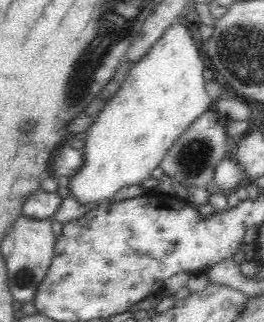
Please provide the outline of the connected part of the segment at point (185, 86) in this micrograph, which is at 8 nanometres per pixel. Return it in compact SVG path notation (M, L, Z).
M176 22L163 32L155 45L152 45L139 61L132 64L118 93L115 93L99 115L91 120L92 124L87 128L82 148L85 155L83 165L67 183L69 195L79 204L86 206L90 203L99 205L110 202L123 187L141 185L145 179L152 176L153 170L160 166L175 140L202 113L210 109L214 99L211 99L205 91L203 60L199 56L199 50L189 30L188 25Z

